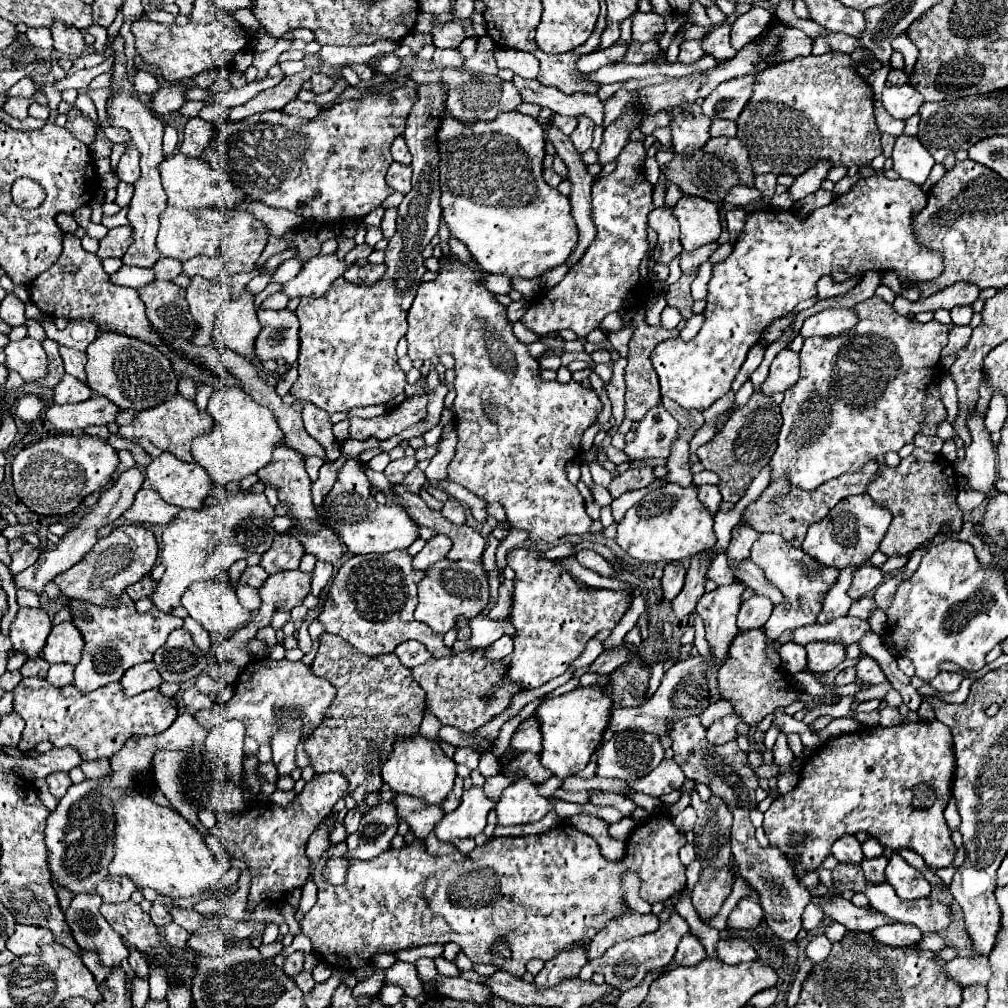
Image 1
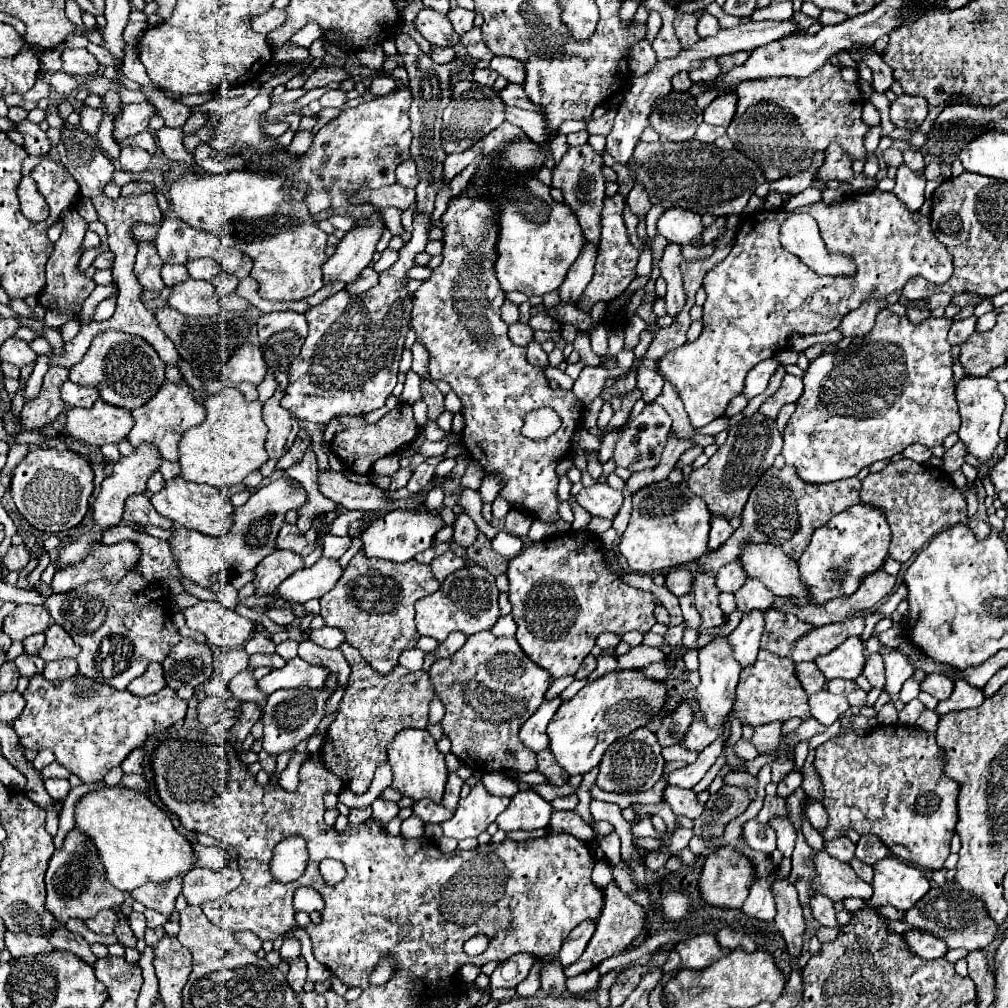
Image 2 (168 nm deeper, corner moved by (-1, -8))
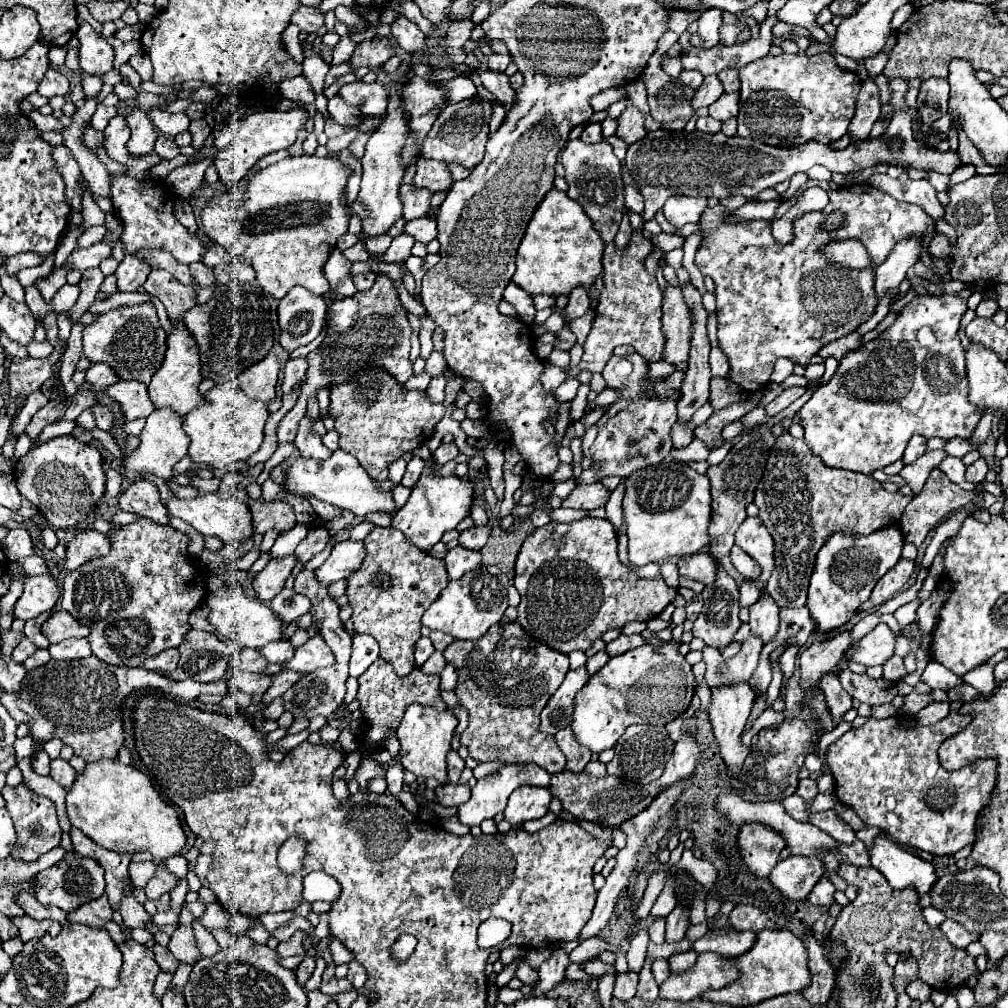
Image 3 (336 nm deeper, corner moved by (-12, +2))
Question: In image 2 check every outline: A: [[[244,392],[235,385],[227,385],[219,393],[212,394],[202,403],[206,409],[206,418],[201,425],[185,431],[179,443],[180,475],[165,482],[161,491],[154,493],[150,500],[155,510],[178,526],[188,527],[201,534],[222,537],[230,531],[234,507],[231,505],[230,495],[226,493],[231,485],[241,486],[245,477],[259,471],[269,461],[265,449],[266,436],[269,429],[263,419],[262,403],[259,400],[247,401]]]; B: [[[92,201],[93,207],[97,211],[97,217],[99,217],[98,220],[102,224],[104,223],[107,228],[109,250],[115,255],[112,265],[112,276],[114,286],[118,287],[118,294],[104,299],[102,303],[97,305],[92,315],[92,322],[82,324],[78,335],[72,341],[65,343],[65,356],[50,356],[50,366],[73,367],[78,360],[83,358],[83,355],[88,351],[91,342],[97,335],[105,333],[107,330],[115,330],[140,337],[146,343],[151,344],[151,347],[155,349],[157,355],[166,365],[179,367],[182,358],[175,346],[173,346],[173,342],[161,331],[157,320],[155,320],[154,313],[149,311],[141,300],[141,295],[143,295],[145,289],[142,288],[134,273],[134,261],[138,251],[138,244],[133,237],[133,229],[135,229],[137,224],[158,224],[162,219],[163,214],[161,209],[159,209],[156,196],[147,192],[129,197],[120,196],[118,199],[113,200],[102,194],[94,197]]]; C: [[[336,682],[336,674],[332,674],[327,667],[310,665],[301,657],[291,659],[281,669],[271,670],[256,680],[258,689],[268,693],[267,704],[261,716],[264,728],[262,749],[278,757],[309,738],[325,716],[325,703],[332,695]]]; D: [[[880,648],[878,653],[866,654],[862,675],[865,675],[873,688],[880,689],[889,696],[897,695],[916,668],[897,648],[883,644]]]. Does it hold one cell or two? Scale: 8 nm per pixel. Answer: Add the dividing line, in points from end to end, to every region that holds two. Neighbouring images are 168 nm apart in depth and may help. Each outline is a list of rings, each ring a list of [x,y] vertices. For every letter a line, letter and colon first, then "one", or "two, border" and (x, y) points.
A: two, border (180, 475), (195, 482), (225, 489)
B: two, border (115, 295), (115, 307), (112, 315), (105, 320), (92, 321)
C: two, border (331, 673), (326, 681), (315, 689), (307, 687), (278, 688), (268, 694)
D: two, border (878, 652), (882, 658), (885, 680), (882, 690)

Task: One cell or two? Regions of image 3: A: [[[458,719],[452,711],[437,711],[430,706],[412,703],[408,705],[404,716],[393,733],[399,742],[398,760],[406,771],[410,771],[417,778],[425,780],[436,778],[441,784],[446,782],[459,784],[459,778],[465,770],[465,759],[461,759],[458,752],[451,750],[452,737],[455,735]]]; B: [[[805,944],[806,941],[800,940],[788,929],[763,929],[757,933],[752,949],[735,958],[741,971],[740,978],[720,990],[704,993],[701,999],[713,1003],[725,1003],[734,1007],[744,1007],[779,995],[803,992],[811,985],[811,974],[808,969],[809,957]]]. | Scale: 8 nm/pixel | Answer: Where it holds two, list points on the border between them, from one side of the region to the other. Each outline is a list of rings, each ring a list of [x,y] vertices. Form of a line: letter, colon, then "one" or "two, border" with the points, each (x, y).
A: two, border (450, 749), (445, 756), (447, 781)
B: one

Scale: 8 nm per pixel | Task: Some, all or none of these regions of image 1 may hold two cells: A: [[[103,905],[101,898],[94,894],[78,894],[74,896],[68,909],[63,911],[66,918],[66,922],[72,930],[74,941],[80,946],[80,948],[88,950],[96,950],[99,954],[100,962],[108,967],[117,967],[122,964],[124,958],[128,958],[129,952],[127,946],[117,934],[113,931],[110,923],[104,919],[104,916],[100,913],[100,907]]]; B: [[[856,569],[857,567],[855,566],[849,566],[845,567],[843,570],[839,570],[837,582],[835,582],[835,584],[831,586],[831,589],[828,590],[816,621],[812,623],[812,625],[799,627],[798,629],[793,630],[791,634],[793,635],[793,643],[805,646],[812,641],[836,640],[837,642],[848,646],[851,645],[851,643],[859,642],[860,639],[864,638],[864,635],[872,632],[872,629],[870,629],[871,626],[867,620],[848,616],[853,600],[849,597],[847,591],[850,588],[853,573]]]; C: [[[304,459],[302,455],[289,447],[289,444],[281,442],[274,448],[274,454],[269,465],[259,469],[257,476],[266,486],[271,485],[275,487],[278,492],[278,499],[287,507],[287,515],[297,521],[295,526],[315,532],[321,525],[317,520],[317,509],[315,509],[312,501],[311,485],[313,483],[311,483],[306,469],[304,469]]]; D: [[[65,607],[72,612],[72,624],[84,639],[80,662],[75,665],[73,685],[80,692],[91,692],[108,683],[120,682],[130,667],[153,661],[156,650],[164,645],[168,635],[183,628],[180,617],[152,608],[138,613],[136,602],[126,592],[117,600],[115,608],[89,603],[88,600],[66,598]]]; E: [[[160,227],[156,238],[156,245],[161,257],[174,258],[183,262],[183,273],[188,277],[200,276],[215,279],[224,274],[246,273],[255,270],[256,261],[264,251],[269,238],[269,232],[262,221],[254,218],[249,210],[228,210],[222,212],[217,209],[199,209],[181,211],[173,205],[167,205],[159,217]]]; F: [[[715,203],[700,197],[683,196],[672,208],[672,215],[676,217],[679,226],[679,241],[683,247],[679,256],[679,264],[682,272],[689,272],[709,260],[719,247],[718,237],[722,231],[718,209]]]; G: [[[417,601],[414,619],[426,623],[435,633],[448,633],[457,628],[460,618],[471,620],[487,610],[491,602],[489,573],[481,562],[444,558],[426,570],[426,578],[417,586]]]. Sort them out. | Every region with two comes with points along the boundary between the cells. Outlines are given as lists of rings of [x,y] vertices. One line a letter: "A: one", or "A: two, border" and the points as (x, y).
A: one
B: two, border (847, 616), (844, 615), (823, 623), (814, 622)
C: one
D: one
E: two, border (183, 262), (198, 254), (212, 255), (222, 262), (222, 267), (225, 271)
F: two, border (717, 240), (692, 250), (683, 251)
G: one

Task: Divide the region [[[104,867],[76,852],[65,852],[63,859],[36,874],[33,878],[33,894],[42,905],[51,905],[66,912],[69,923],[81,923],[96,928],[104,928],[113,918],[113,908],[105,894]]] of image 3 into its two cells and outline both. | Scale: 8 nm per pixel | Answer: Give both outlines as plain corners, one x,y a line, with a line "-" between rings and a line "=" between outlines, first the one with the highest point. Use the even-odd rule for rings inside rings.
65,852
63,859
36,874
33,878
33,894
42,905
51,905
62,909
64,912
72,912
88,902
103,897
105,894
105,872
104,867
76,852
=
106,894
99,899
82,905
79,909
72,912
66,912
66,920
69,923
81,923
96,928
104,928
105,923
113,918
113,908
110,906
109,899

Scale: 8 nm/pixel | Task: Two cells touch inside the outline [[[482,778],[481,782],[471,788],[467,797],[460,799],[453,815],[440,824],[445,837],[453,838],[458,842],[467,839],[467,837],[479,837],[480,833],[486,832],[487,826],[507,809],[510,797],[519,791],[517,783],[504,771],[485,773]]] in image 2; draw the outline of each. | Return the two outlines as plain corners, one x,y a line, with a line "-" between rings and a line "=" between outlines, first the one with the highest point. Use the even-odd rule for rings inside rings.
504,771
485,773
482,778
480,783
483,783
490,795
510,798
513,797
513,795
516,795
519,791
517,783
=
479,782
471,788
467,797
460,799
453,815
440,824
443,835
458,842
467,837
477,838
507,809
509,802
508,797
490,795

